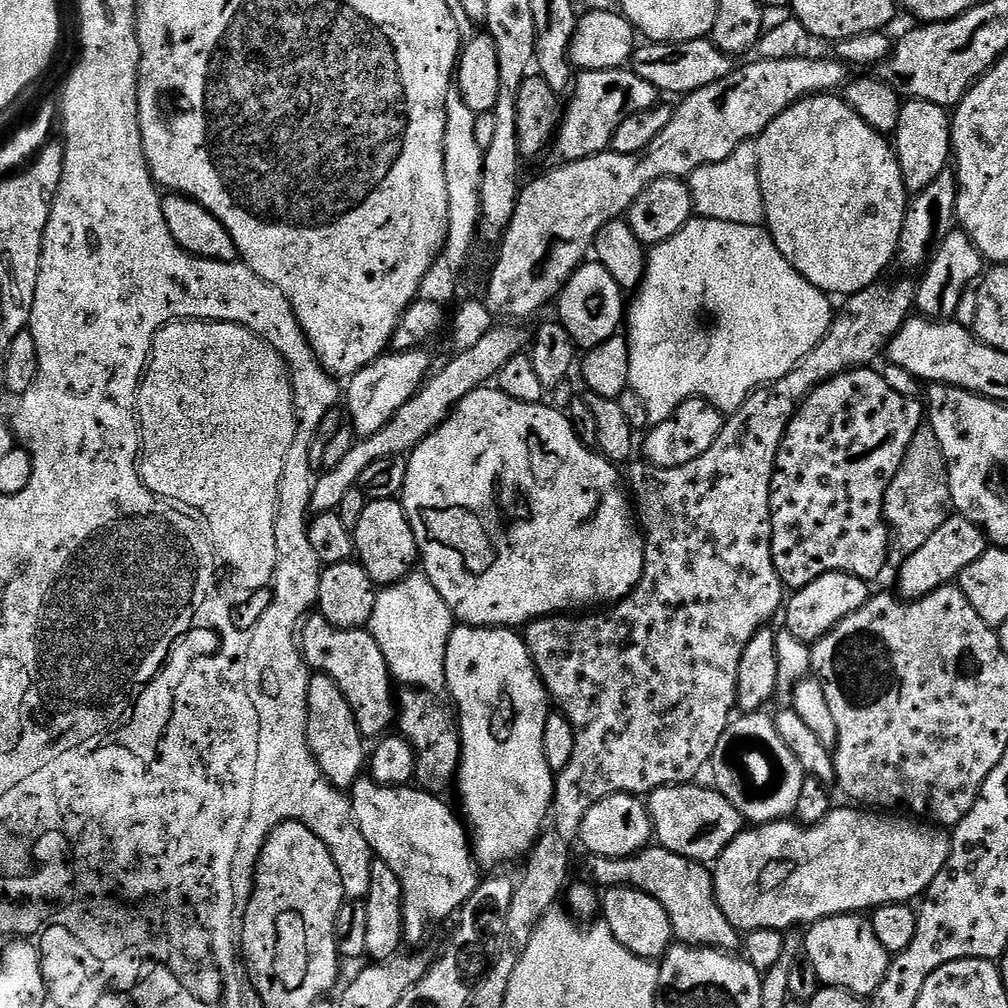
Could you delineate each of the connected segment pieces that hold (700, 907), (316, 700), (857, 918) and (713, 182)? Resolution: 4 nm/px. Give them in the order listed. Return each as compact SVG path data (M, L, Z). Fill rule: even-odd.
M649 846L644 851L624 856L621 860L592 856L590 862L591 879L601 889L637 888L662 902L672 923L673 937L679 943L691 944L697 948L719 948L721 952L731 953L741 947L742 933L722 912L722 906L716 897L716 877L707 863L674 854L659 846Z
M323 674L309 675L306 702L308 703L308 745L313 758L337 788L351 789L366 768L366 748L364 752L366 737L360 732L358 722L354 718L354 710L350 710L350 702L346 702L342 690L338 690L334 678Z
M860 914L827 916L804 932L803 955L813 964L821 985L841 988L861 998L871 998L882 986L888 973L890 954L878 942L871 919Z
M755 143L740 144L730 158L694 170L686 180L693 213L701 220L738 222L738 226L761 226L765 223L762 182L758 178L758 150Z

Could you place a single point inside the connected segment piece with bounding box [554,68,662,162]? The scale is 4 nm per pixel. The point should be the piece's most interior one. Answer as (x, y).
(603, 98)

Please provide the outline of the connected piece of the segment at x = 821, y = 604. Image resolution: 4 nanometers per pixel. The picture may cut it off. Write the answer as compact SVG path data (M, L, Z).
M845 572L822 574L818 578L814 578L814 582L795 589L787 597L786 607L782 612L783 627L790 634L794 634L794 638L811 646L824 637L827 632L834 630L834 626L838 626L838 622L842 622L847 616L857 612L868 601L870 595L868 588L870 588L869 581Z

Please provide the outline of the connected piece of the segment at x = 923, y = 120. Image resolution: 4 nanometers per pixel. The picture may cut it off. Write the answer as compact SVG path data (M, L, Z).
M905 99L901 103L900 113L898 114L898 126L894 133L894 147L898 166L902 170L902 182L908 187L909 193L915 194L926 190L926 186L930 186L930 182L934 182L934 178L938 178L938 174L949 171L950 161L953 159L952 122L949 109L938 106L934 102Z

